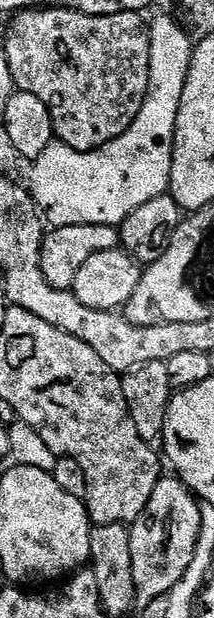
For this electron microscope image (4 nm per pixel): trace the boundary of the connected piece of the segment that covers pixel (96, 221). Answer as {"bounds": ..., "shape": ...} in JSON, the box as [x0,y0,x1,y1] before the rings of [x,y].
{"bounds":[27,17,195,227],"shape":[[[157,17],[151,21],[149,94],[145,96],[135,123],[131,123],[123,135],[91,153],[80,153],[60,143],[49,143],[42,153],[36,154],[34,161],[37,162],[27,185],[38,210],[50,226],[109,227],[112,221],[120,222],[147,200],[167,193],[175,119],[195,48],[188,35],[177,21],[175,23],[169,17]]]}

